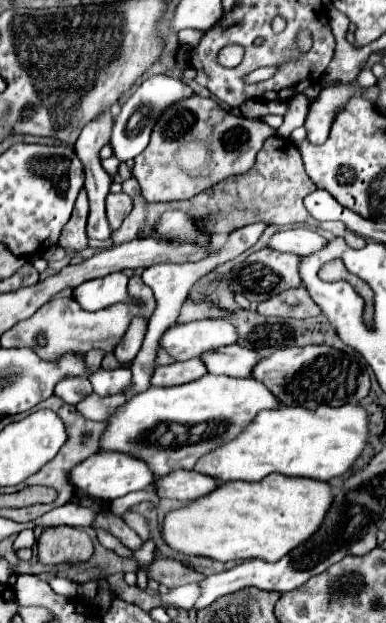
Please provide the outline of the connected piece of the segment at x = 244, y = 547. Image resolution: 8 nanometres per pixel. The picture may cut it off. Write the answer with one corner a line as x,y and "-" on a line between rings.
272,473
254,483
220,483
208,495
202,495
180,509
168,511
160,531
164,543
184,555
208,557
222,563
258,557
278,561
318,531
318,525
330,509
330,501
332,489
328,483

